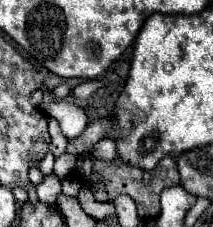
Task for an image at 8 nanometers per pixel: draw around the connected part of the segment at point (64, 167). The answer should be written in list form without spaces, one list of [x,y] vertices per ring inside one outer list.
[[[61,154],[59,158],[55,158],[55,174],[63,180],[73,172],[73,154]]]

